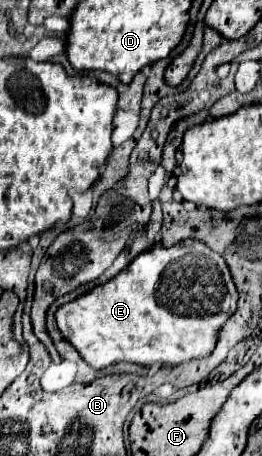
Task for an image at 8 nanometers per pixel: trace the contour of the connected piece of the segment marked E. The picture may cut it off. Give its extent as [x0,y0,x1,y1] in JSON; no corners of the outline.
[55,239,237,369]

